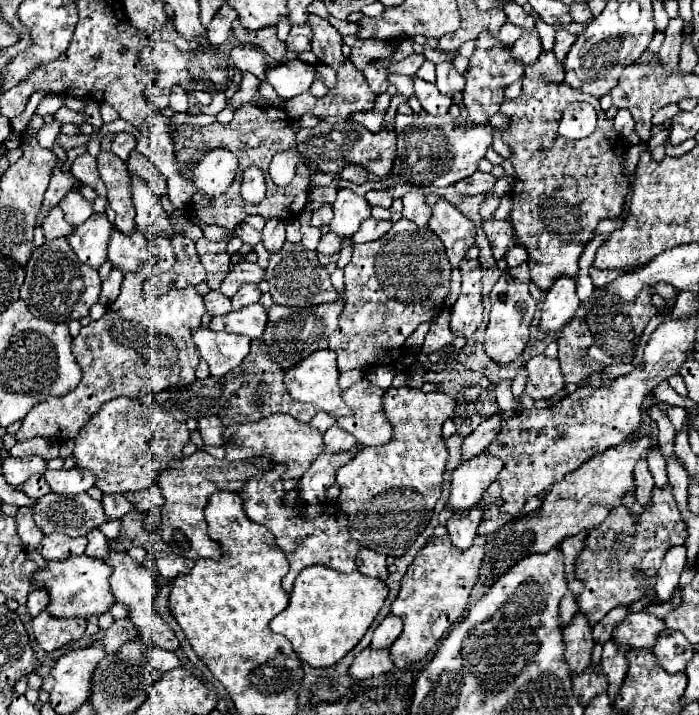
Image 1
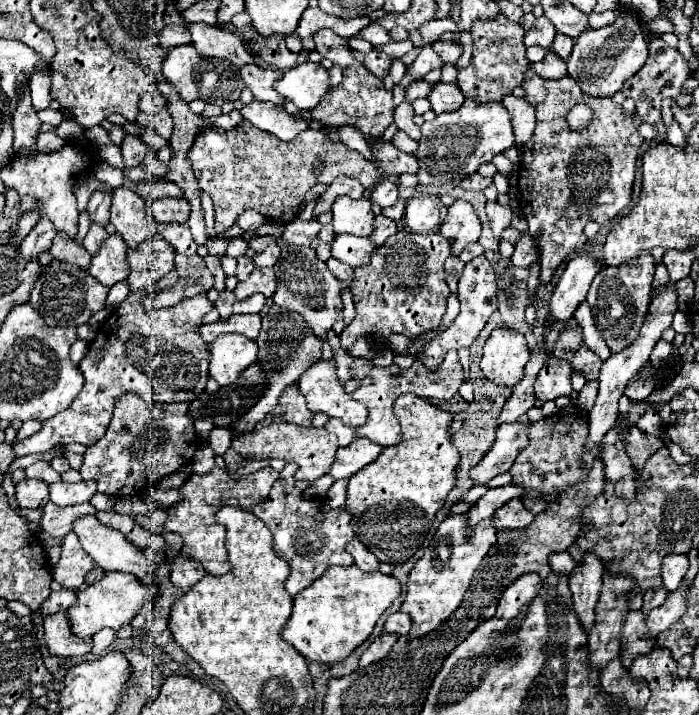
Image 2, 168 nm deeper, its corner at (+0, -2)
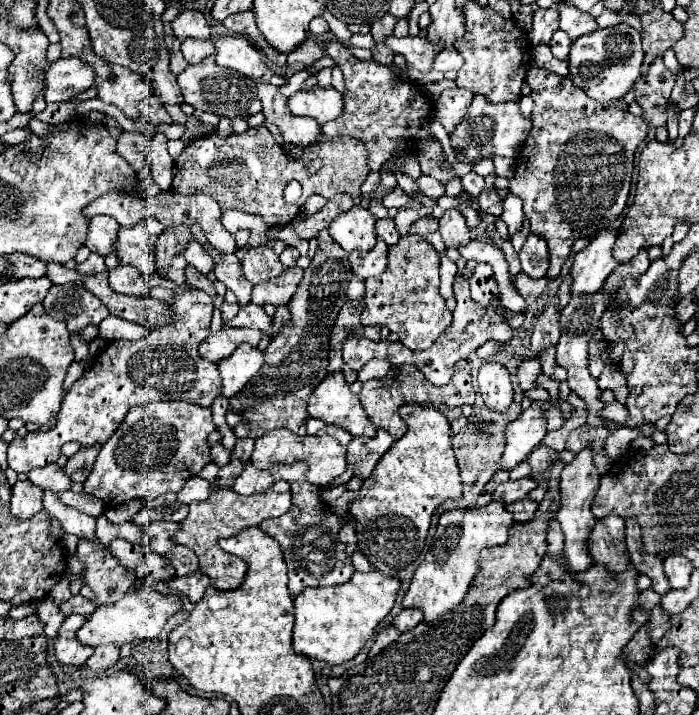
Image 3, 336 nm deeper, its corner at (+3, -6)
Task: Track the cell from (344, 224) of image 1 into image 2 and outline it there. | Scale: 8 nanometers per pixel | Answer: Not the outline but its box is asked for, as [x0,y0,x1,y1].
[332,196,374,236]

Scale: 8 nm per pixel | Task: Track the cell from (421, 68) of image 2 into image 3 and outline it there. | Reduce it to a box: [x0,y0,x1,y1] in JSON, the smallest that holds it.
[433,48,463,72]

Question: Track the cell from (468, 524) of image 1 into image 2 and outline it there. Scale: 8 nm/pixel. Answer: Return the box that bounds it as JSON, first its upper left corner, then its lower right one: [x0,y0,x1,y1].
[468,484,524,524]

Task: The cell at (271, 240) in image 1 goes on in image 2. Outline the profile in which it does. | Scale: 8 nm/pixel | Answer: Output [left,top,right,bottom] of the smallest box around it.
[252,242,280,268]

